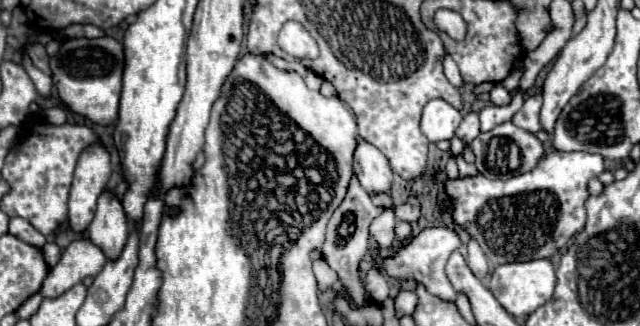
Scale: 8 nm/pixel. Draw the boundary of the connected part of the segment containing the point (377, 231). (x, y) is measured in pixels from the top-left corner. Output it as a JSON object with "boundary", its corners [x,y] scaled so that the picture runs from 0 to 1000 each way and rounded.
{"boundary":[[[613,641],[600,647],[594,666],[581,678],[581,696],[578,696],[581,727],[600,770],[613,770],[609,758],[616,752],[616,690],[619,690],[619,666]]]}

